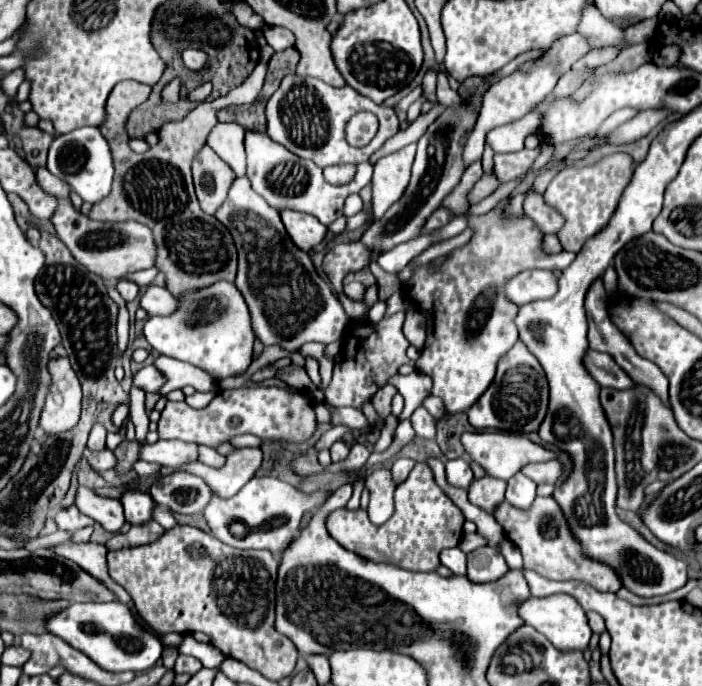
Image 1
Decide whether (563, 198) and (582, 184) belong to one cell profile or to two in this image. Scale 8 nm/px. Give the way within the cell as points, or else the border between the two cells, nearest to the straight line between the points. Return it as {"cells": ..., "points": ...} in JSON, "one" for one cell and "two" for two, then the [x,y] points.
{"cells":"one","points":[[574,193]]}

